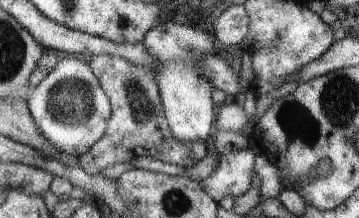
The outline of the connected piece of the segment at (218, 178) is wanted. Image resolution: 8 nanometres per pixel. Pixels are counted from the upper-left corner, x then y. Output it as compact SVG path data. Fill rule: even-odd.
M251 145L246 150L231 150L229 153L218 155L214 171L199 181L215 202L220 201L225 195L235 198L249 188L250 148Z

